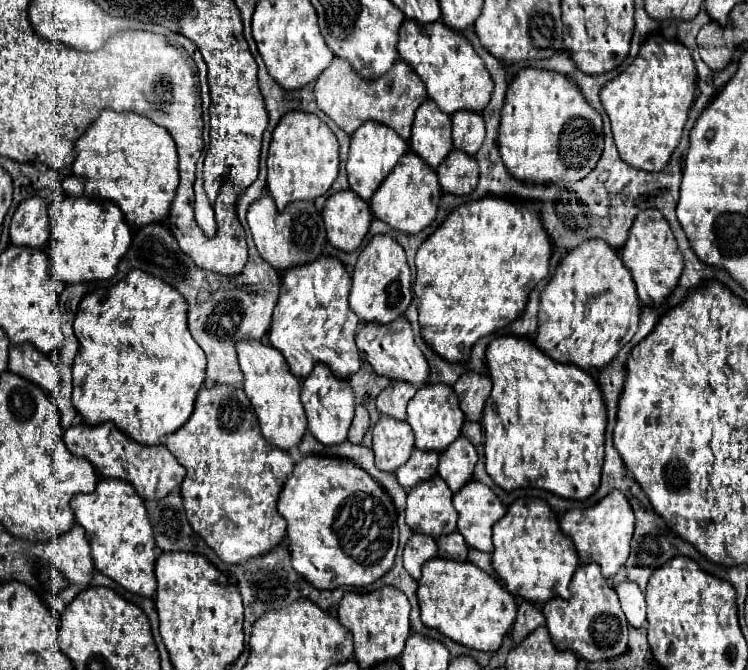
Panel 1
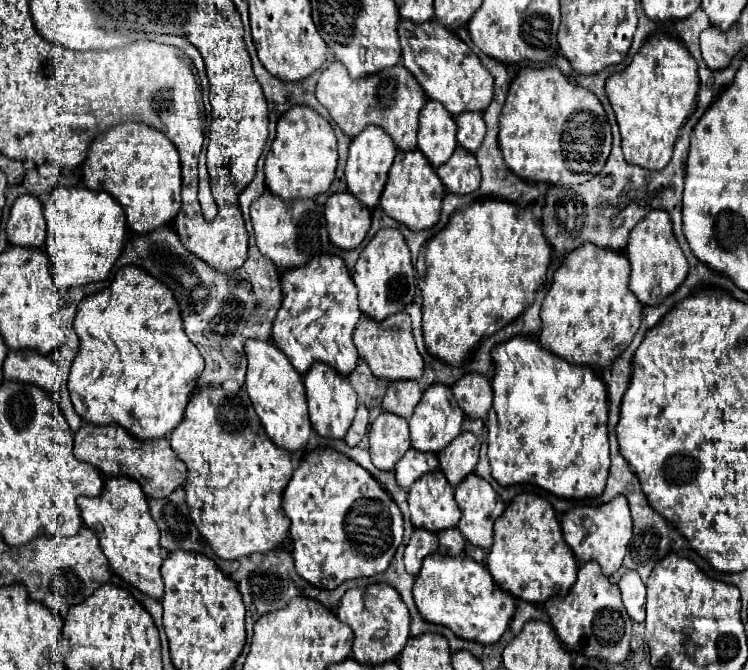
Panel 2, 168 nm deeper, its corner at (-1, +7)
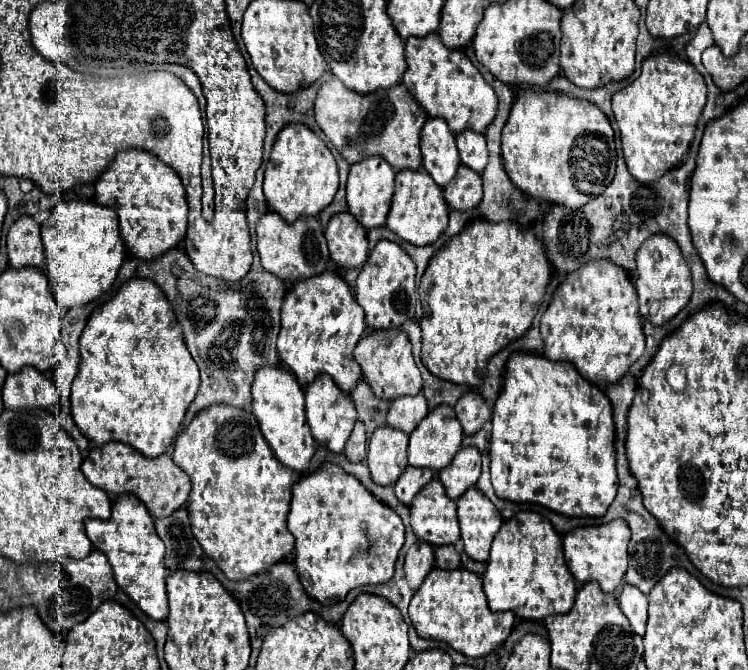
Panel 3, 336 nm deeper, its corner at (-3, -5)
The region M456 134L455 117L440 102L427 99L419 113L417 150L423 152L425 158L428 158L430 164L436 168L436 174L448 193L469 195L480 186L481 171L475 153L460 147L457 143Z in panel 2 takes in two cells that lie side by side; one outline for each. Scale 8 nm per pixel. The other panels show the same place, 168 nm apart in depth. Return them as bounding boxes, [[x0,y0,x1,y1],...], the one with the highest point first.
[[417,99,459,168],[436,145,481,195]]

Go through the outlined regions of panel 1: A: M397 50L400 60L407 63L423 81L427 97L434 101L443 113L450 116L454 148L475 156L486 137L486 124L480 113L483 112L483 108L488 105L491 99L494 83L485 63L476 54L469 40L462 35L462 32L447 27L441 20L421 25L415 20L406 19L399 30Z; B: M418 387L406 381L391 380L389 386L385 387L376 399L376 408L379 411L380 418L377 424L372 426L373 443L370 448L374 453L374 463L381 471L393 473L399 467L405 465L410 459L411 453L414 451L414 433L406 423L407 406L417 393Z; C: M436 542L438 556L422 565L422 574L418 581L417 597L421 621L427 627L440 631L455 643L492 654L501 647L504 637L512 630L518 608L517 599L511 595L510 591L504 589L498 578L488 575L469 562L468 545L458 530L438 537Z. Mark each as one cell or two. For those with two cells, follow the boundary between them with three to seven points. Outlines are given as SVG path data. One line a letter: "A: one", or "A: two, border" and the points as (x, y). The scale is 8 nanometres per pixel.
A: two, border (479, 114), (476, 111), (461, 109), (450, 116)
B: two, border (380, 416), (391, 416), (397, 420), (405, 421)
C: two, border (438, 556), (452, 560), (468, 560)

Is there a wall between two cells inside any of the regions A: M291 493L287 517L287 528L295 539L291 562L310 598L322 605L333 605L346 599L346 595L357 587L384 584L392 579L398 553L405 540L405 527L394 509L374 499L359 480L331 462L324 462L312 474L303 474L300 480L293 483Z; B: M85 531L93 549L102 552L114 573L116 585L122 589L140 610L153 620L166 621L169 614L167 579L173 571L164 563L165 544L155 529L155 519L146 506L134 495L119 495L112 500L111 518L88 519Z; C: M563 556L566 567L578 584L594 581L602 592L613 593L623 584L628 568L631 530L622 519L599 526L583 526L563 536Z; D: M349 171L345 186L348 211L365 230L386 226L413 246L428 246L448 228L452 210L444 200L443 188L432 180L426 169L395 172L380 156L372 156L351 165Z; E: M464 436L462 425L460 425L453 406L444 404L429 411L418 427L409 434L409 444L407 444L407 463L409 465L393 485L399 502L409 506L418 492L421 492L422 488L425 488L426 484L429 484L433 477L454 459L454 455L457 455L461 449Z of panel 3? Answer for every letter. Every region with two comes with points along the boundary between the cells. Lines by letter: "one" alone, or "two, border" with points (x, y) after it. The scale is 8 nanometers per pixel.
A: one
B: one
C: one
D: two, border (397, 172), (394, 176), (394, 187), (385, 225)
E: two, border (409, 465), (428, 467), (436, 474)

